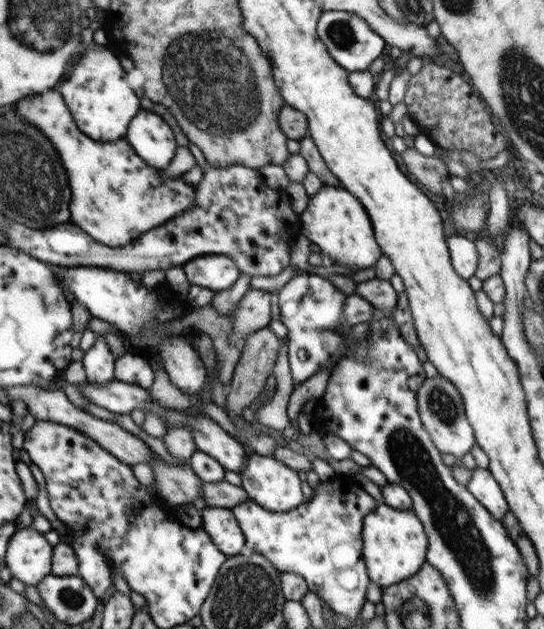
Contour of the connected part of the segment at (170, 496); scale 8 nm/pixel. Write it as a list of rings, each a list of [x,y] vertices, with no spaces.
[[[152,451],[154,480],[157,481],[157,493],[169,504],[191,503],[202,499],[202,479],[188,463],[182,466],[167,464],[158,454]]]

